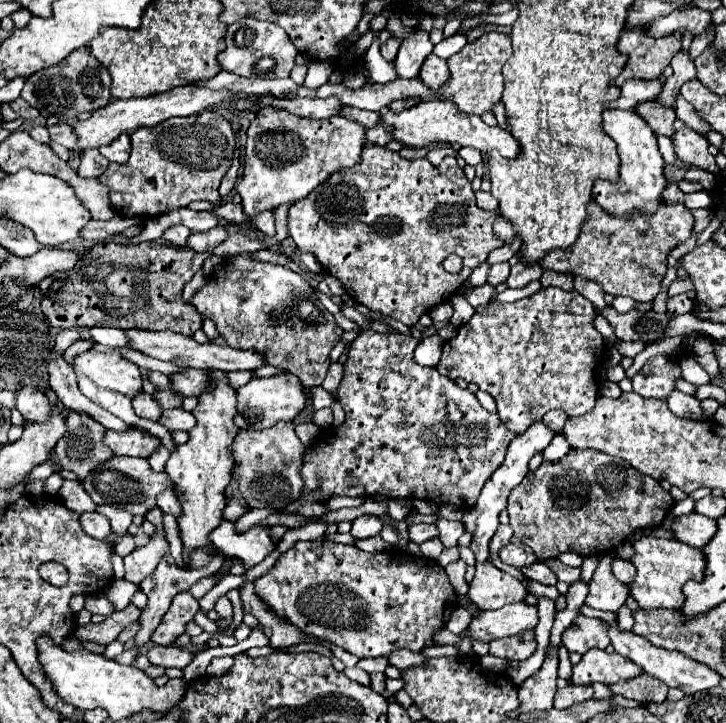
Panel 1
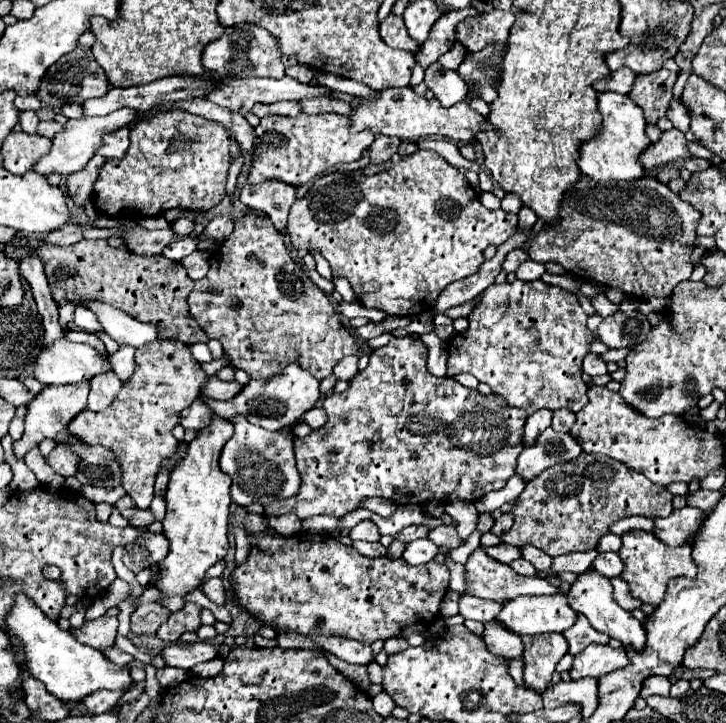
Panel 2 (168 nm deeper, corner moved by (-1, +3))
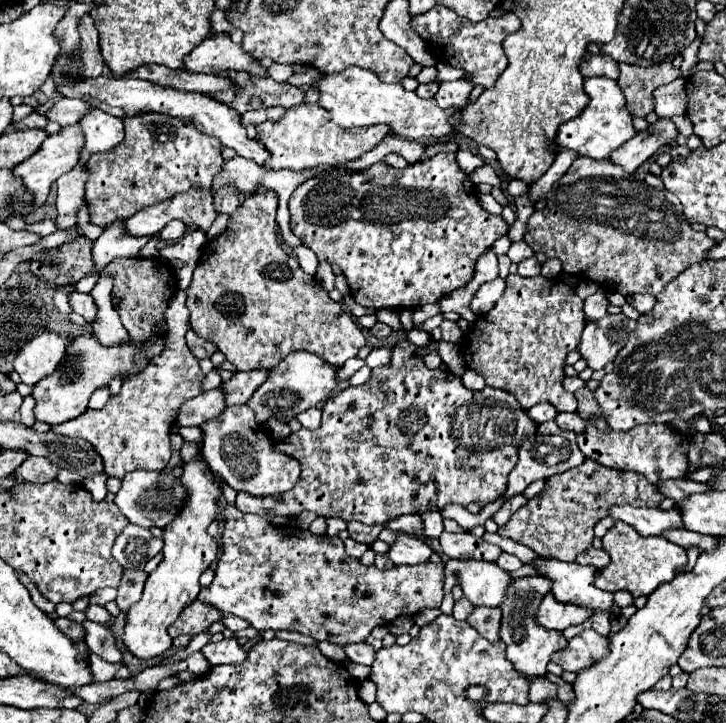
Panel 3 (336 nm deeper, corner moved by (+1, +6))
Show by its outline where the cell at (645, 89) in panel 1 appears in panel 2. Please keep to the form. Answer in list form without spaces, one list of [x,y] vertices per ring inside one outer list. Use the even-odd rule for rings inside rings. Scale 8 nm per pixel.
[[[620,67],[618,71],[614,71],[610,75],[610,79],[602,79],[602,81],[596,81],[594,83],[594,89],[598,89],[598,93],[606,93],[606,91],[614,91],[614,93],[620,93],[620,95],[628,95],[632,85],[636,81],[636,73],[632,69],[626,69],[626,67]]]

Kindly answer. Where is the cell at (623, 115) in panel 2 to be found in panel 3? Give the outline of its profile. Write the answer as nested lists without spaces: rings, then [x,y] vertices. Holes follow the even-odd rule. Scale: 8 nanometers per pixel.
[[[586,78],[584,92],[590,96],[588,106],[572,120],[562,124],[556,132],[556,144],[560,148],[576,150],[580,156],[588,156],[594,160],[608,160],[610,152],[630,140],[636,130],[632,126],[632,114],[626,110],[624,94],[616,80],[610,78]]]

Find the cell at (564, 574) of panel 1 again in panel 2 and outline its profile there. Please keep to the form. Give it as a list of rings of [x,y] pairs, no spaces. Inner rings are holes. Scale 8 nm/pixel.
[[[530,545],[522,547],[522,557],[524,557],[526,561],[530,561],[538,571],[550,571],[550,567],[552,567],[552,557],[546,555],[546,553],[544,553],[542,549],[538,549],[538,547],[530,547]]]

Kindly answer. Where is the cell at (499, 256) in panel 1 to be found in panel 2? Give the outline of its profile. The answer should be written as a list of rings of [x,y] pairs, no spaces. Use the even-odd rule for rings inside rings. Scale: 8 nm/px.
[[[522,207],[518,213],[518,229],[532,229],[536,223],[536,215],[532,213],[532,209]]]

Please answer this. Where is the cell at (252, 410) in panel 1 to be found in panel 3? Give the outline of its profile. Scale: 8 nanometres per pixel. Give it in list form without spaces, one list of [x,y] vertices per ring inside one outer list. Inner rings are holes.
[[[298,350],[298,352],[288,354],[280,362],[280,366],[272,368],[270,378],[254,392],[248,406],[256,412],[258,422],[266,422],[268,418],[278,418],[282,422],[288,422],[288,420],[296,418],[296,414],[308,410],[308,408],[314,408],[320,402],[326,402],[328,396],[334,392],[336,384],[338,384],[336,366],[328,366],[328,362],[324,362],[316,354]]]

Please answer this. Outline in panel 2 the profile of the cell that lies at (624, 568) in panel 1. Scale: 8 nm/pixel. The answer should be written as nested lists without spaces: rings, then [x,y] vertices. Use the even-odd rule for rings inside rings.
[[[598,553],[598,557],[594,559],[594,569],[606,577],[616,577],[622,575],[624,571],[624,561],[618,557],[618,553]]]

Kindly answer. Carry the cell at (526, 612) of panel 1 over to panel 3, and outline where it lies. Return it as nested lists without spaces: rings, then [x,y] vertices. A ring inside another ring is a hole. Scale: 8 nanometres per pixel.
[[[546,594],[540,608],[538,608],[538,622],[546,628],[554,630],[564,630],[574,624],[582,624],[592,616],[592,610],[584,610],[582,606],[572,606],[572,604],[562,604],[556,602],[552,594]]]

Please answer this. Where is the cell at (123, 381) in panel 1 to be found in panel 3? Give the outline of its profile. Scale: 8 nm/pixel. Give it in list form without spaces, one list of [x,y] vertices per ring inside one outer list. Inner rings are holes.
[[[44,332],[28,340],[12,360],[14,370],[20,374],[22,382],[34,386],[44,376],[52,374],[58,364],[64,360],[66,350],[70,346],[70,338],[58,336],[52,332]]]

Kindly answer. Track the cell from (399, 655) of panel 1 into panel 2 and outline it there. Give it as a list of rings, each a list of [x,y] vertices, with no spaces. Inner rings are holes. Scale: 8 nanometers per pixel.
[[[392,637],[392,639],[384,641],[384,651],[386,651],[388,655],[394,655],[394,653],[406,649],[406,647],[410,647],[410,645],[408,645],[408,641],[402,639],[402,637]]]

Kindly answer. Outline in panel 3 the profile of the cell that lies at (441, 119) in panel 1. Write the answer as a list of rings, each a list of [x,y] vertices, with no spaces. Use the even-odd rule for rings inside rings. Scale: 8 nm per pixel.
[[[348,66],[340,74],[322,74],[314,86],[320,90],[318,104],[330,112],[332,122],[338,126],[352,128],[388,124],[396,136],[406,140],[430,140],[448,136],[452,128],[448,118],[456,112],[456,108],[442,110],[434,98],[424,100],[418,98],[416,92],[406,92],[402,84],[384,84],[374,72],[358,66]]]

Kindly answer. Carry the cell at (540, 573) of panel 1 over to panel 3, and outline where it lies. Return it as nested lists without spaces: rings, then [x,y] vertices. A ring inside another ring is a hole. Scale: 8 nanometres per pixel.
[[[500,554],[500,558],[496,560],[496,564],[502,568],[502,570],[506,570],[506,572],[514,572],[514,570],[518,570],[520,566],[522,566],[522,562],[516,558],[516,556],[512,556],[512,554]]]

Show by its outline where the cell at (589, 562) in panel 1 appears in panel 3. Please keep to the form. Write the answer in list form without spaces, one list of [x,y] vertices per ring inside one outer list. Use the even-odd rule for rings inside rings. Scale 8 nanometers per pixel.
[[[526,576],[526,578],[516,578],[512,580],[512,586],[508,586],[508,594],[504,602],[498,606],[502,610],[502,620],[500,620],[500,640],[508,646],[506,656],[508,660],[516,666],[518,672],[522,672],[528,678],[534,676],[544,676],[546,674],[546,664],[550,662],[550,656],[558,650],[564,648],[568,642],[562,632],[558,630],[548,630],[536,622],[536,606],[540,606],[544,594],[548,594],[552,582],[548,582],[542,576]]]

